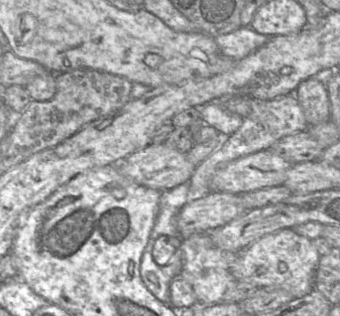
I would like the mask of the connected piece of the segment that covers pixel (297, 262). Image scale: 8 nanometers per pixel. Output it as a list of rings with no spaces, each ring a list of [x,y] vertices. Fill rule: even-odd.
[[[287,228],[261,237],[239,253],[232,274],[236,281],[249,282],[258,288],[280,287],[294,298],[300,298],[314,289],[320,257],[312,240],[297,234],[293,228]]]

